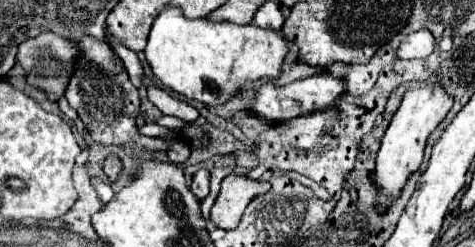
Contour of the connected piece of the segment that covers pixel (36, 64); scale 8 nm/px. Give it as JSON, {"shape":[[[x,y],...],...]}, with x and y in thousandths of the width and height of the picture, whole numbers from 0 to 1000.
{"shape":[[[86,130],[74,154],[57,154],[36,211],[36,243],[40,259],[53,275],[61,340],[82,348],[95,364],[95,381],[103,389],[103,405],[120,405],[133,389],[133,364],[149,316],[154,291],[154,243],[162,235],[162,194],[154,194],[154,178],[137,154],[128,154],[116,130]]]}

